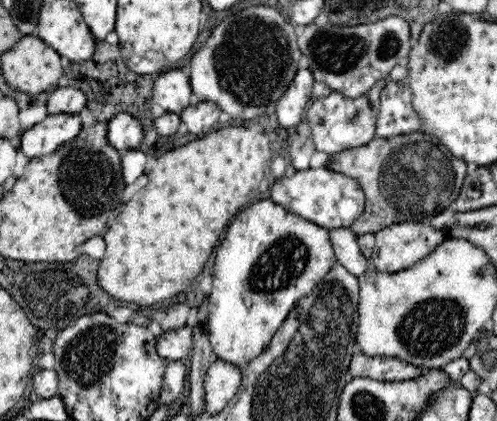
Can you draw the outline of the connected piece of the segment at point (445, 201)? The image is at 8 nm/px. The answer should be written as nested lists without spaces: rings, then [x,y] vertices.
[[[418,131],[389,138],[374,138],[366,145],[331,155],[330,170],[355,179],[365,195],[364,211],[350,228],[356,237],[376,233],[394,223],[418,221],[431,225],[429,216],[451,207],[460,195],[467,164],[452,159],[434,136]]]

